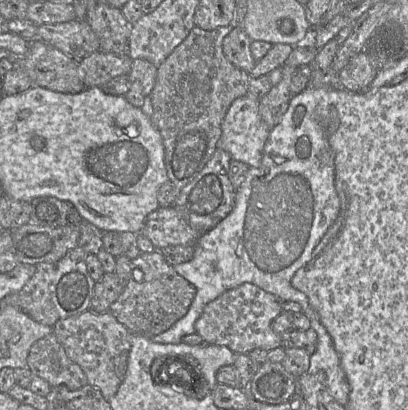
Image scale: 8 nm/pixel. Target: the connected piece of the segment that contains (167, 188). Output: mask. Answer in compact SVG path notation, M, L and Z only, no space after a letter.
M231 24L213 31L194 26L187 37L158 67L155 85L150 93L153 107L150 119L162 137L167 170L167 180L157 193L159 207L173 206L182 188L205 167L218 147L222 122L230 105L235 99L248 93L249 74L234 66L223 53L223 40L231 29Z

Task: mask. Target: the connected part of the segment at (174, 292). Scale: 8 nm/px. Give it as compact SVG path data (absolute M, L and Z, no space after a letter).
M157 249L140 253L131 260L130 268L130 279L109 311L130 333L152 339L186 315L196 288L180 276Z

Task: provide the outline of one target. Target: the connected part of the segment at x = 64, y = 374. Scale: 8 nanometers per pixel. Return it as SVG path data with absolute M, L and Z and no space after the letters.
M53 332L39 339L31 346L27 356L27 366L34 376L42 378L51 387L64 385L70 390L78 390L88 384L83 370L68 358Z

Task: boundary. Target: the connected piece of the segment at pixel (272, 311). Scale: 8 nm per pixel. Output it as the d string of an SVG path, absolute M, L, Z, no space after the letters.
M243 283L206 304L195 330L205 343L227 346L235 354L247 354L256 348L269 352L283 346L282 338L273 330L273 321L282 311L280 300L274 294L255 284Z

